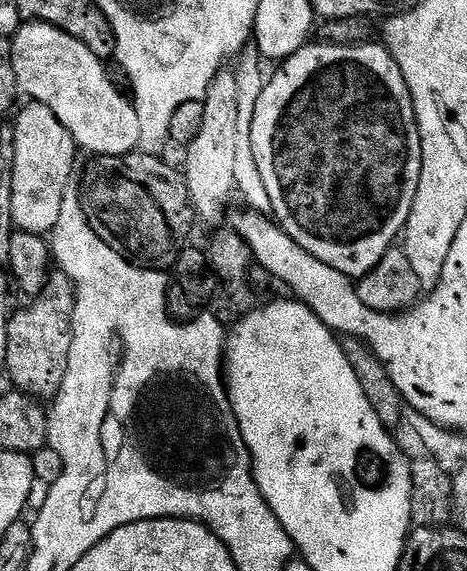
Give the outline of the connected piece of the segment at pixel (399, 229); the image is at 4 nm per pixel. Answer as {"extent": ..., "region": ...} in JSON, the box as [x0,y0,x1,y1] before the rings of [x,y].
{"extent":[253,41,422,281],"region":[[[316,41],[295,51],[290,58],[283,60],[276,72],[271,73],[265,82],[262,95],[258,98],[258,105],[254,110],[253,119],[253,151],[257,162],[257,171],[262,173],[262,184],[269,193],[271,214],[281,229],[306,253],[314,253],[318,261],[326,261],[330,269],[338,269],[338,273],[347,275],[353,281],[359,281],[369,275],[382,261],[386,252],[393,250],[392,243],[401,238],[406,221],[410,217],[410,209],[414,205],[414,193],[418,193],[418,181],[422,173],[422,145],[420,144],[420,130],[416,124],[416,114],[412,104],[412,94],[406,85],[406,77],[402,77],[402,69],[398,69],[398,61],[388,52],[387,47],[373,41],[363,43],[357,47],[336,47],[327,41]]]}

